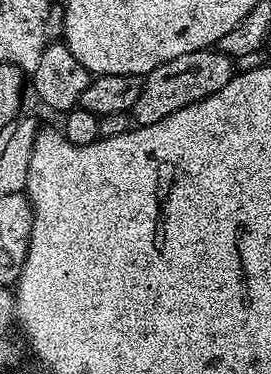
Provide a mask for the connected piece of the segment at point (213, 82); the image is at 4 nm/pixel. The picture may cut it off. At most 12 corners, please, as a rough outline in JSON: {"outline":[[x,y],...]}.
{"outline":[[214,48],[143,78],[130,114],[161,123],[225,87],[236,62]]}

